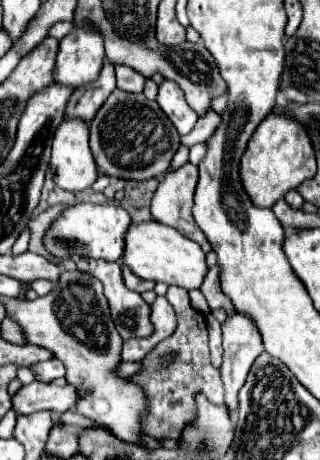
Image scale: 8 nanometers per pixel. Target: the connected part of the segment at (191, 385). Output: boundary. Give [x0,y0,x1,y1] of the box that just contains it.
[133,286,223,440]

